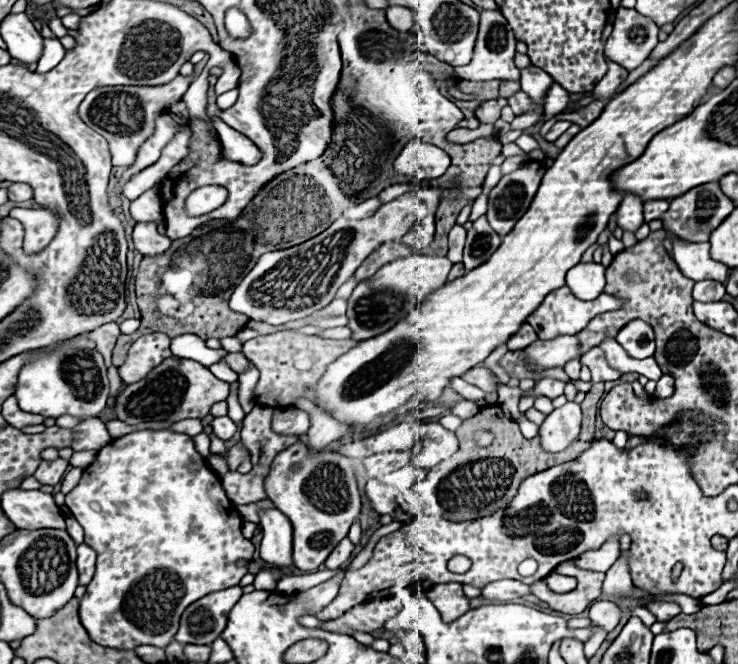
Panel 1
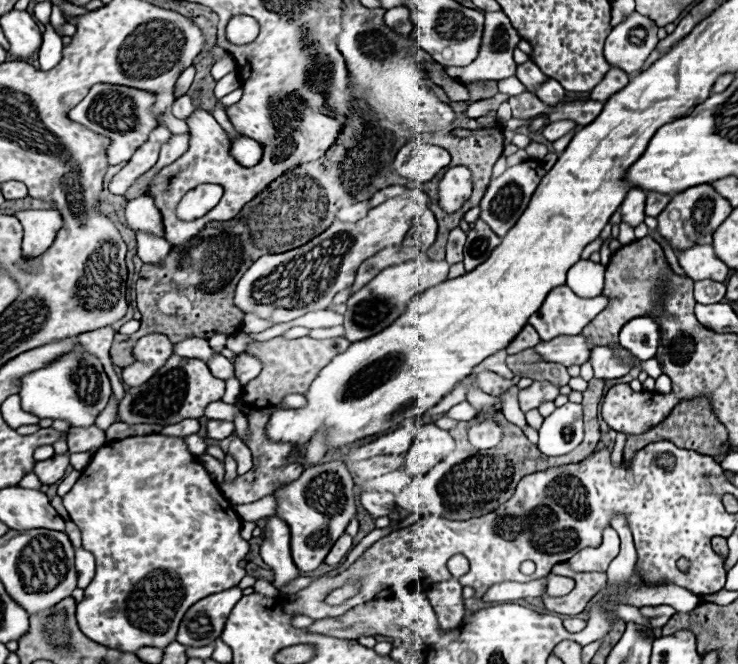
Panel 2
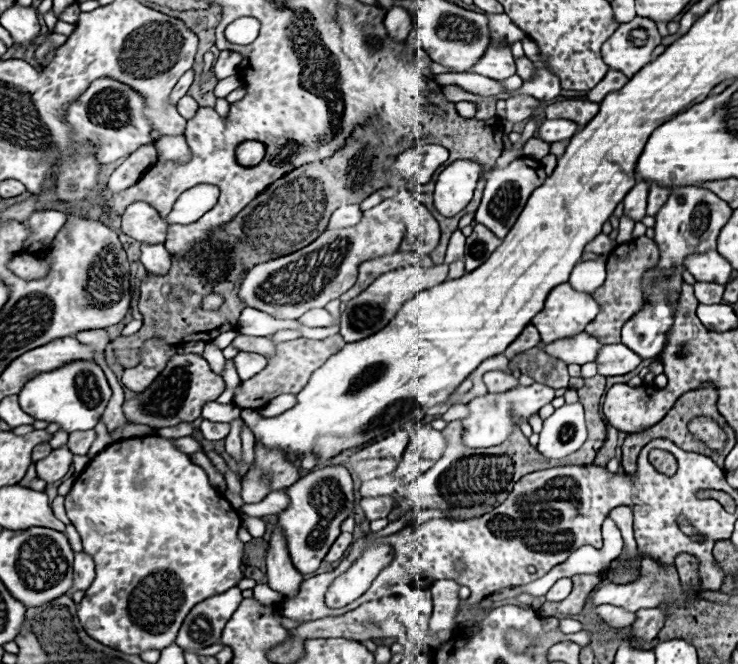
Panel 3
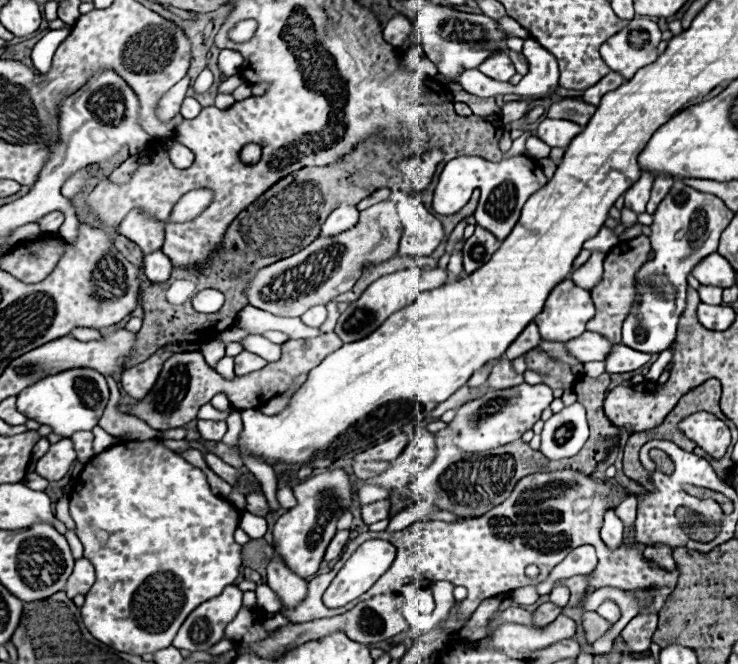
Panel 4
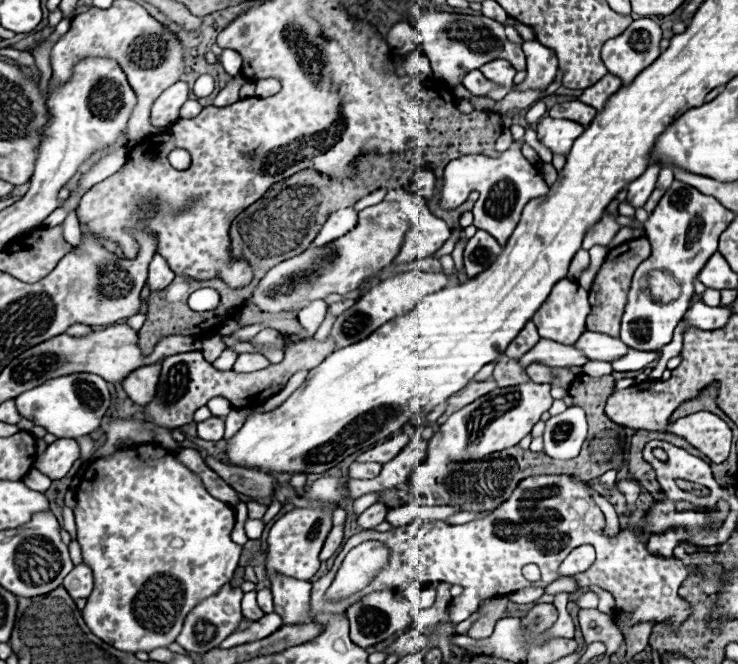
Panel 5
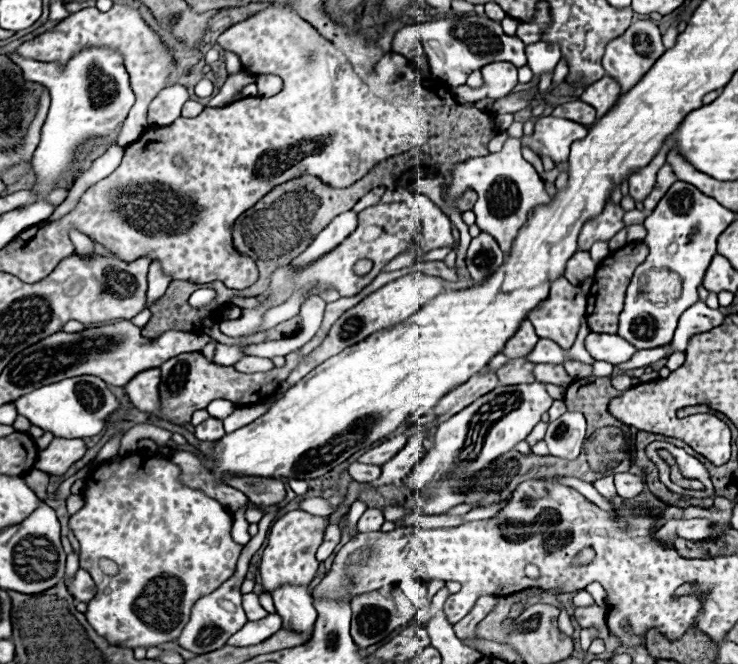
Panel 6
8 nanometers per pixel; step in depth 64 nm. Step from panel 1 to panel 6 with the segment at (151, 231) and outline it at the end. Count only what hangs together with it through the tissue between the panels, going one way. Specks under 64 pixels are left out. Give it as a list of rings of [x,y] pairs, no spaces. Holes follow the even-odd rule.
[[[152,262],[150,272],[148,272],[148,306],[152,306],[156,300],[160,300],[164,296],[170,282],[172,282],[172,278],[162,272],[160,264]]]

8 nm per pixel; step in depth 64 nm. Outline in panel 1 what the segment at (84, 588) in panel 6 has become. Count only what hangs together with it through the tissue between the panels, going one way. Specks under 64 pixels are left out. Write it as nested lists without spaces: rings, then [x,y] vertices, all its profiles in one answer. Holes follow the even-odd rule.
[[[80,544],[78,546],[78,560],[76,560],[76,564],[78,564],[78,572],[80,572],[80,584],[86,586],[92,580],[92,576],[94,576],[96,552],[90,546]]]

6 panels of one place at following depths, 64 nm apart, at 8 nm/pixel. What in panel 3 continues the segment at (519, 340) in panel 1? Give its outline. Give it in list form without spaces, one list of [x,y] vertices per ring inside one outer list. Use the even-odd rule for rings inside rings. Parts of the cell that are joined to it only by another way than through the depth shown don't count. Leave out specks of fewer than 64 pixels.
[[[528,324],[524,328],[524,332],[506,348],[504,356],[506,358],[514,358],[514,356],[518,356],[518,354],[522,354],[522,352],[526,352],[530,348],[536,348],[536,346],[540,346],[540,334],[532,324]]]

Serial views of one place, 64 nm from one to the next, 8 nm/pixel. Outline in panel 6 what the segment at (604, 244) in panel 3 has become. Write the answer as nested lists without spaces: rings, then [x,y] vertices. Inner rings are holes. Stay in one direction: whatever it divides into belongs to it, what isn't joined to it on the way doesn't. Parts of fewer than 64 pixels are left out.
[[[610,198],[606,202],[606,208],[602,214],[594,216],[594,220],[588,220],[582,226],[580,232],[580,250],[590,250],[590,246],[598,240],[610,240],[614,234],[618,234],[624,228],[624,210],[620,204],[614,204]]]

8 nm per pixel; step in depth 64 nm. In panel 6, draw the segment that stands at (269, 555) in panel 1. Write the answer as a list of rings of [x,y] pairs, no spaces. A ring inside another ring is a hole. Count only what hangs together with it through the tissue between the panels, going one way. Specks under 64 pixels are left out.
[[[282,586],[272,592],[276,614],[282,618],[282,628],[290,628],[290,632],[310,634],[316,610],[312,606],[312,596],[308,586]]]

